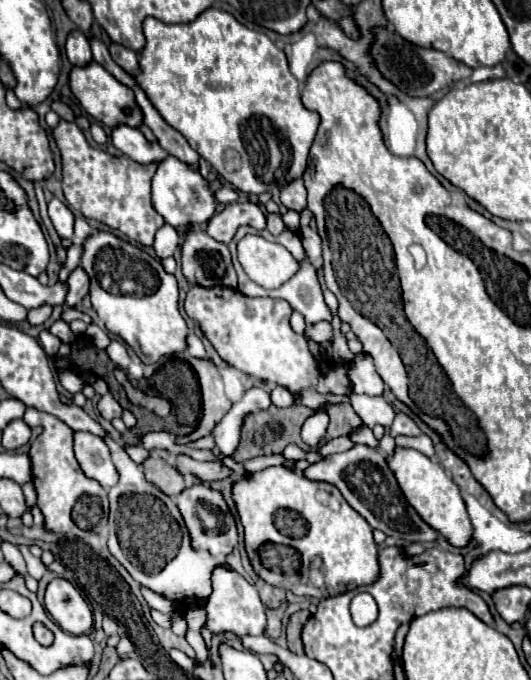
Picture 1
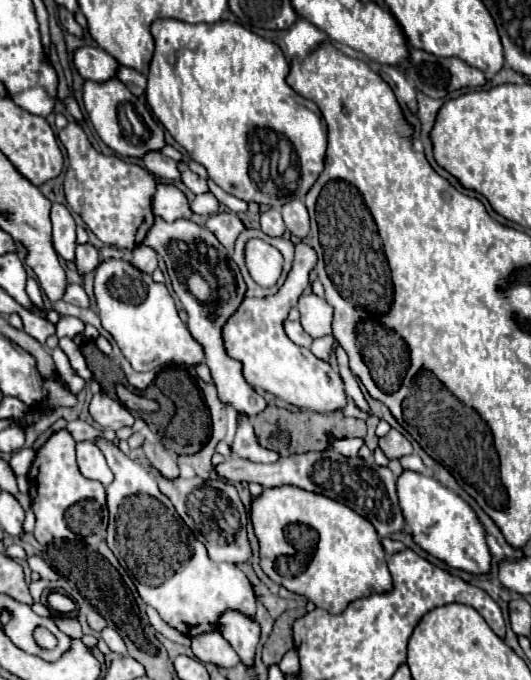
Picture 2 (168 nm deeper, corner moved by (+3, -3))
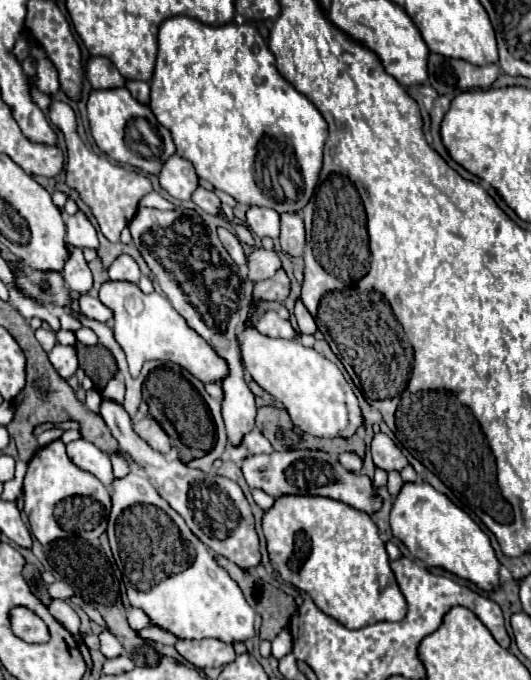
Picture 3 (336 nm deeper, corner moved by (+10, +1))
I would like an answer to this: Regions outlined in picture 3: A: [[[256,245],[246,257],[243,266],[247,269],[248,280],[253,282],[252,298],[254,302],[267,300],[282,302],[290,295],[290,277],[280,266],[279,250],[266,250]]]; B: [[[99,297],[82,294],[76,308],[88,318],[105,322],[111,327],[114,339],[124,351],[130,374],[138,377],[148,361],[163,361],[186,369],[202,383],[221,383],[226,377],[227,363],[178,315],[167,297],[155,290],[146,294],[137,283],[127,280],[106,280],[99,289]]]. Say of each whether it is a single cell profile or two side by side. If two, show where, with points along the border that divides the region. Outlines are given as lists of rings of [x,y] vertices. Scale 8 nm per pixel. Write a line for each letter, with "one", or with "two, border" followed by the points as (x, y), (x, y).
A: two, border (280, 266), (272, 277), (253, 283)
B: two, border (99, 297), (111, 311), (112, 317), (108, 324)

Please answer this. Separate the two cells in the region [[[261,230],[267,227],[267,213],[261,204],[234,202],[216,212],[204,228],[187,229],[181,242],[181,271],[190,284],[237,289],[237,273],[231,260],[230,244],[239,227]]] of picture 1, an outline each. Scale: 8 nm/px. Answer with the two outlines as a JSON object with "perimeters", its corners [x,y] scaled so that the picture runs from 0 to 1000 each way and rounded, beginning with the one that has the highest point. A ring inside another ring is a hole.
{"perimeters":[[[[435,299],[407,312],[407,316],[386,331],[384,338],[407,354],[433,360],[446,337],[458,332],[486,338],[503,334],[503,313],[492,300]]],[[[362,335],[348,341],[341,368],[341,399],[358,418],[446,425],[431,359],[407,354],[384,335]]]]}

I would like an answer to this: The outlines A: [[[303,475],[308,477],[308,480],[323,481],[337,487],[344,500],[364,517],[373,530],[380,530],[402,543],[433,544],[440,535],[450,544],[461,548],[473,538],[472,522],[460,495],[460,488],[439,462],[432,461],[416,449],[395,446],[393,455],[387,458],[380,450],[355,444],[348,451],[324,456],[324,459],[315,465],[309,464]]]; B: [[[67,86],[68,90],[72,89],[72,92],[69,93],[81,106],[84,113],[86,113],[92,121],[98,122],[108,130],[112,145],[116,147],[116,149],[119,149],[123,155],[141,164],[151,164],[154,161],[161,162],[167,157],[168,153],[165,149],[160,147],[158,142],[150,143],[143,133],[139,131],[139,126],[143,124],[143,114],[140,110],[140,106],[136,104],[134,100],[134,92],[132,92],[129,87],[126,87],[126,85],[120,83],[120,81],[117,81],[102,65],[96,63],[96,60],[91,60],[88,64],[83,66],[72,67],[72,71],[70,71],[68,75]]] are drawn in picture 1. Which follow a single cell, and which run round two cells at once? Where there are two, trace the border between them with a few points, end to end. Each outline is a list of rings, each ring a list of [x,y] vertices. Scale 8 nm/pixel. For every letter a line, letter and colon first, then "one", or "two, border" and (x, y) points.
A: two, border (387, 458), (387, 466), (394, 474), (403, 497), (439, 534)
B: two, border (138, 128), (129, 124), (116, 123), (107, 129)

